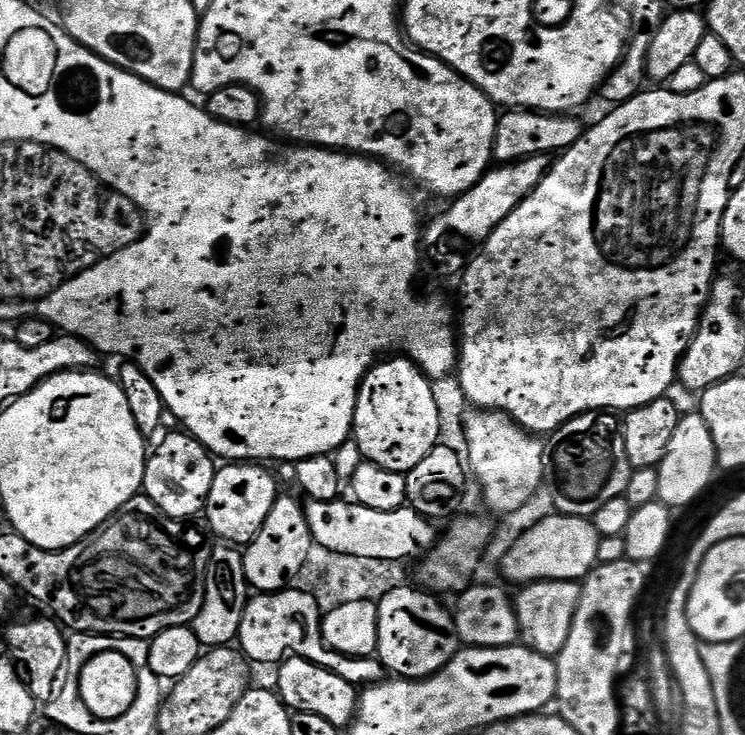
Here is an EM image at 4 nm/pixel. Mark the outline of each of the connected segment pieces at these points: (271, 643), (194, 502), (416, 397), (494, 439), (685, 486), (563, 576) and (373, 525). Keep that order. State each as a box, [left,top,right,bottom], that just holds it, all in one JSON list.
[[238,586,386,686],[143,430,217,521],[351,358,441,473],[464,410,545,514],[658,411,718,509],[502,514,600,586],[304,499,438,562]]

